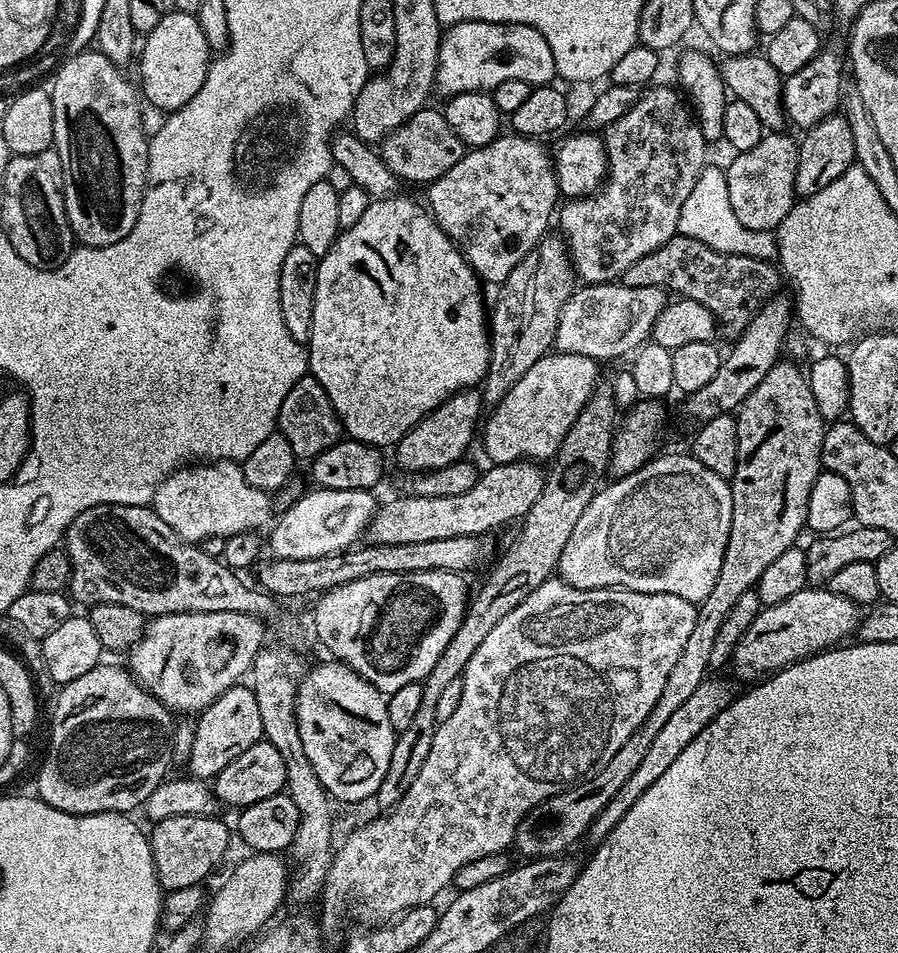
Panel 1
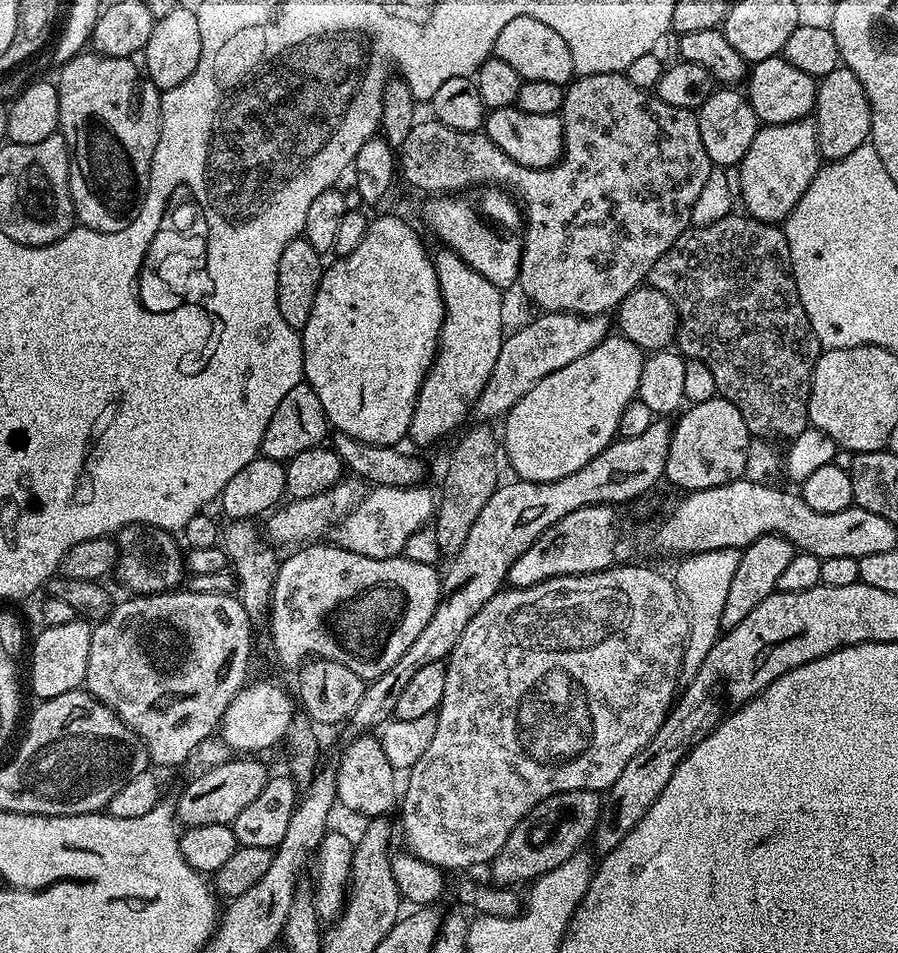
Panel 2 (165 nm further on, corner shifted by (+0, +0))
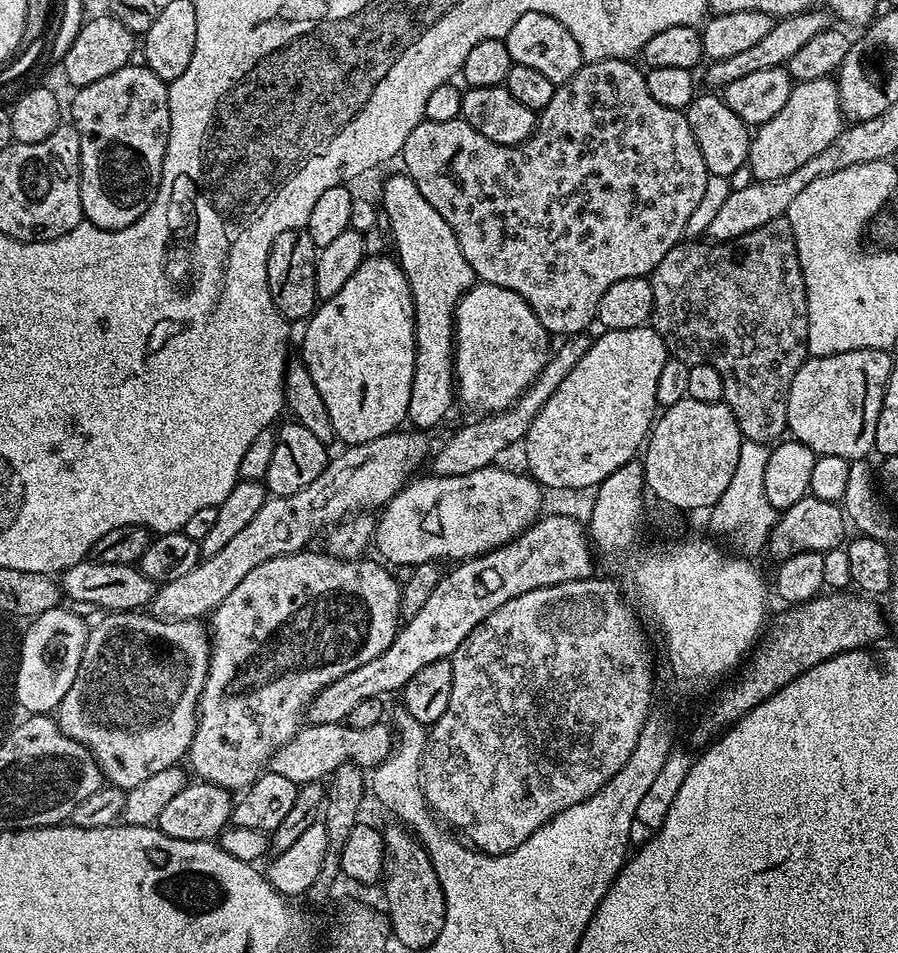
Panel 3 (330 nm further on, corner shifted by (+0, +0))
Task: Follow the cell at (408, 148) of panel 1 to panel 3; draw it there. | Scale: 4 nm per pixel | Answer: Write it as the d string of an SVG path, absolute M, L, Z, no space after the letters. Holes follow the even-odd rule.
M631 59L594 60L581 63L580 69L565 84L556 85L556 93L554 94L554 98L550 98L550 106L546 106L538 113L535 130L533 130L531 136L522 144L495 144L494 142L490 142L490 138L478 134L478 130L474 130L474 126L470 126L462 118L451 120L450 122L434 122L433 120L424 119L421 124L414 126L414 130L410 130L410 138L406 138L406 142L404 143L402 153L404 157L403 171L412 179L414 186L418 186L418 190L422 190L422 198L426 198L426 202L430 202L430 206L434 206L434 210L438 210L438 214L442 214L442 218L446 218L450 230L454 230L454 234L462 246L462 254L466 254L466 262L470 262L470 266L474 270L477 281L493 284L494 286L502 286L506 290L514 290L514 294L521 296L530 306L530 310L534 310L538 322L542 322L545 330L556 338L567 338L587 333L589 331L588 327L594 324L596 320L598 302L602 302L602 294L606 294L606 290L610 290L610 286L614 286L614 282L622 282L622 278L651 277L652 272L658 266L658 262L662 262L662 258L666 258L666 254L670 254L670 250L675 244L679 244L685 239L685 228L690 219L690 214L697 209L698 202L701 201L702 194L705 193L709 174L706 170L706 162L702 162L702 150L698 150L698 142L694 142L694 130L690 130L690 122L687 115L681 109L661 106L650 95L650 90L646 86L644 72L641 69L636 69L632 63Z

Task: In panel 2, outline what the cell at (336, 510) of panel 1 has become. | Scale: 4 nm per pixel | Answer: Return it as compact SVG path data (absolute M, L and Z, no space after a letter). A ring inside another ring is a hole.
M376 486L365 495L363 500L359 500L346 514L343 520L339 521L331 529L330 536L337 548L345 548L354 554L362 554L366 558L375 560L385 560L391 556L399 556L405 551L404 547L408 544L408 539L423 526L427 525L434 516L434 492L425 486L415 488L395 488L394 486Z

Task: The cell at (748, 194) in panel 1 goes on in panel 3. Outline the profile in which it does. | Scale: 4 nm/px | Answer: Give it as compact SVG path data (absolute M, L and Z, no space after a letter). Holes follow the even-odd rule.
M833 77L793 83L790 98L786 98L786 106L782 106L782 110L778 110L770 122L755 129L747 163L753 181L777 180L786 178L786 174L794 174L794 170L798 170L798 166L802 166L809 158L814 158L814 154L826 150L826 146L838 138L845 124L838 86Z

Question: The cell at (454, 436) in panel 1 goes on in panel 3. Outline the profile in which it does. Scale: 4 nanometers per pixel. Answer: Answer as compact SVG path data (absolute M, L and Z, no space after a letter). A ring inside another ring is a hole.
M407 174L389 176L382 185L379 203L388 215L392 240L396 243L395 259L406 274L410 294L414 298L414 382L410 386L407 423L416 430L429 430L448 416L454 404L456 375L454 345L456 342L456 307L462 297L477 283L462 246L450 230L446 218L422 198L422 190L414 186Z

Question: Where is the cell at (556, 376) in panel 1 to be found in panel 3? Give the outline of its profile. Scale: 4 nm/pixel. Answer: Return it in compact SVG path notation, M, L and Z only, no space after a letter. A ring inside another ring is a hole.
M651 326L613 332L604 330L599 334L600 337L597 335L593 339L590 350L582 354L578 366L574 366L574 370L570 370L569 376L562 381L562 386L558 386L542 410L538 410L524 436L527 471L545 489L595 489L603 480L610 478L614 470L637 459L658 415L658 378L662 378L662 366L666 366L670 358L664 339Z

